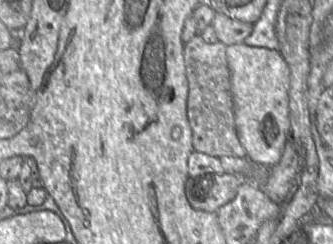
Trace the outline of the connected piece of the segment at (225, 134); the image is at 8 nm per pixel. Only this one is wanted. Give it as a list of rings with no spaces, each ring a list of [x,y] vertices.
[[[200,35],[184,45],[184,64],[188,81],[187,118],[192,130],[192,144],[195,152],[213,157],[246,158],[241,145],[234,118],[231,92],[231,72],[226,56],[227,46],[217,42],[206,43]]]

